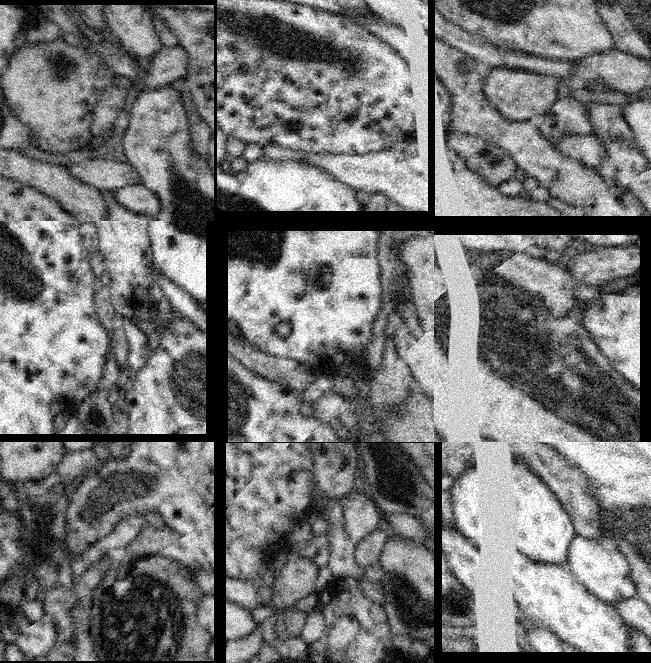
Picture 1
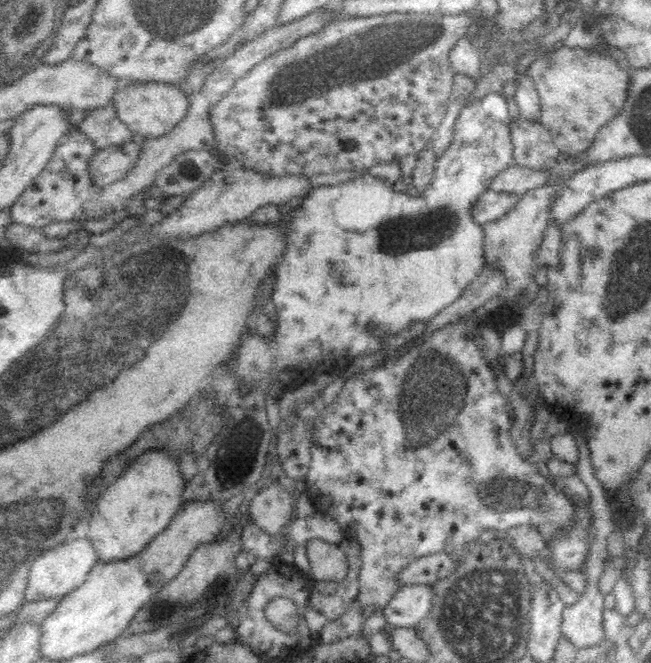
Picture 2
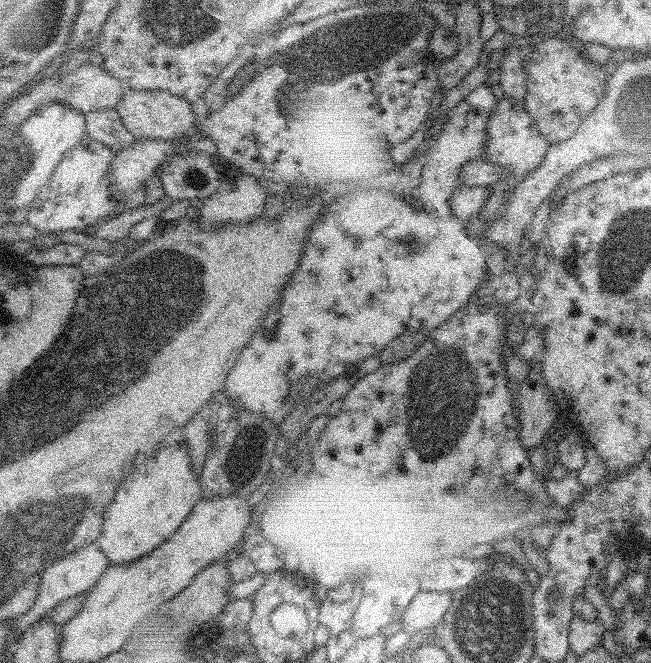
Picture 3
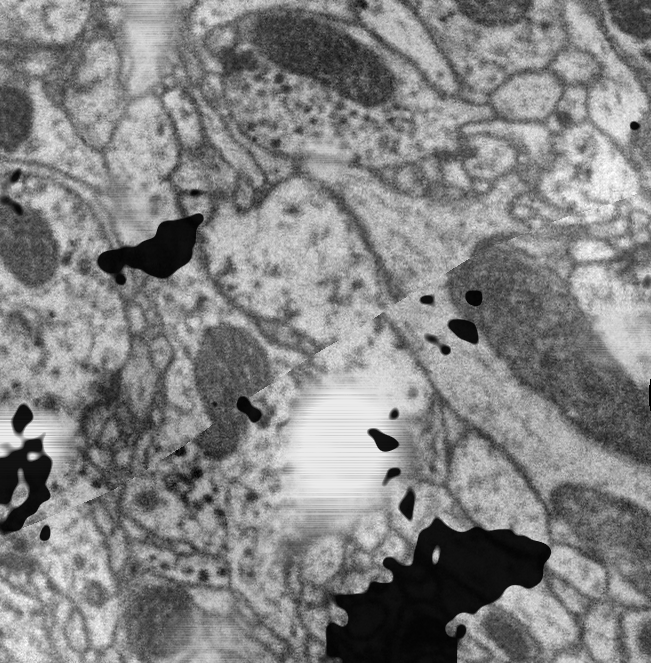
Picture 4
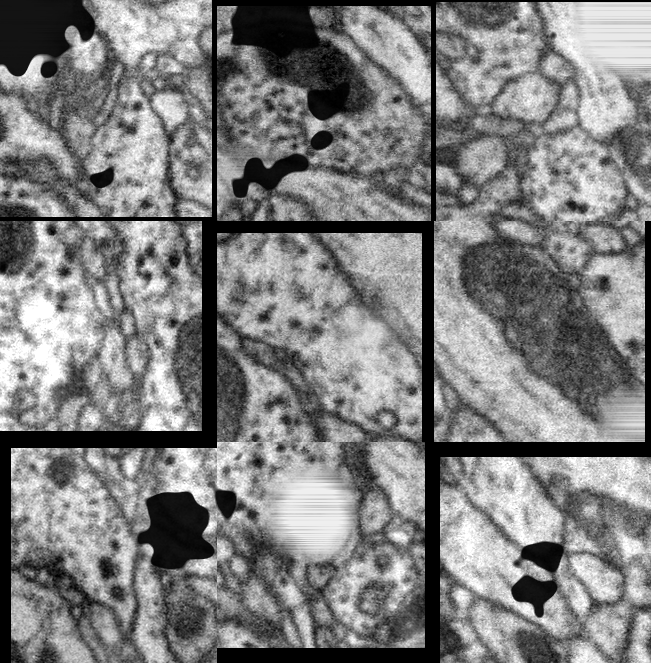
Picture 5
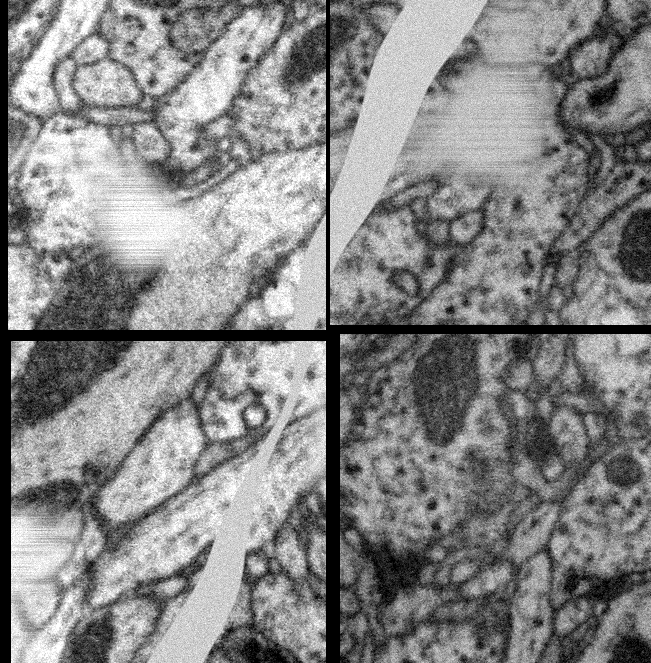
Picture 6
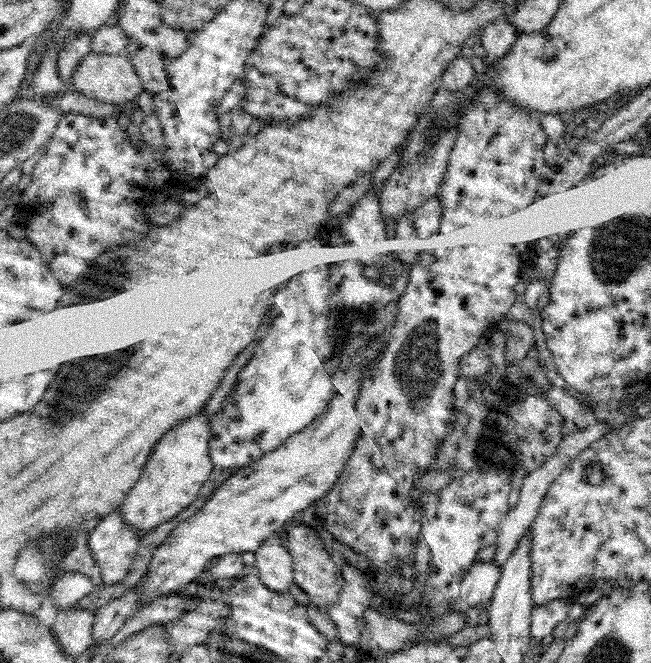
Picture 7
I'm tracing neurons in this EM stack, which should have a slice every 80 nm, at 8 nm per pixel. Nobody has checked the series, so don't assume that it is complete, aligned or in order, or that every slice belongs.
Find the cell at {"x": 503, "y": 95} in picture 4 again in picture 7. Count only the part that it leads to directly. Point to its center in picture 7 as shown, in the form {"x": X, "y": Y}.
{"x": 111, "y": 80}

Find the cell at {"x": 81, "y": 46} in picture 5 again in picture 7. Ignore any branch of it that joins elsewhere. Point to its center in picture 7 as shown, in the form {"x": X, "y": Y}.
{"x": 534, "y": 14}

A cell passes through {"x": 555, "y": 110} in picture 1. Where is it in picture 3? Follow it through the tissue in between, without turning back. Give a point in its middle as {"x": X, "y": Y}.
{"x": 106, "y": 126}

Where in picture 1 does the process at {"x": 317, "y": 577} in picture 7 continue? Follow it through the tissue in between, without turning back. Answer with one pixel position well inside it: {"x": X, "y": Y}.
{"x": 297, "y": 578}

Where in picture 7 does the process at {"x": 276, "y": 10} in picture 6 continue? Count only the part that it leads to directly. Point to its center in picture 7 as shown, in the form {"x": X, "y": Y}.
{"x": 92, "y": 191}

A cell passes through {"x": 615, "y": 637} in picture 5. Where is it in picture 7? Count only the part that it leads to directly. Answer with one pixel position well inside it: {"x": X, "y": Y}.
{"x": 74, "y": 628}

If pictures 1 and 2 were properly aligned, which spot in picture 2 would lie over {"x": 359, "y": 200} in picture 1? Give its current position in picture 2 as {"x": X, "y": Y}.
{"x": 287, "y": 218}

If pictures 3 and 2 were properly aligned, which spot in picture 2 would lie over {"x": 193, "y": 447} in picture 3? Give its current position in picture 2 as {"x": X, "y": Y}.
{"x": 182, "y": 438}

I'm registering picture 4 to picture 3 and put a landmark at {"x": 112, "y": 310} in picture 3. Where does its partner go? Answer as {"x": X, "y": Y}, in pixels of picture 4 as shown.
{"x": 537, "y": 307}

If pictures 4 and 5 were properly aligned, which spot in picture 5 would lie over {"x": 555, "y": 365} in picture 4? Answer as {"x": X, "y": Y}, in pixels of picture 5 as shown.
{"x": 561, "y": 358}

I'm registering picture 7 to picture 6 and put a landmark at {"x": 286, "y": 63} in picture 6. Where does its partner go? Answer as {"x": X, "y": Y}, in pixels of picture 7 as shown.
{"x": 283, "y": 43}

